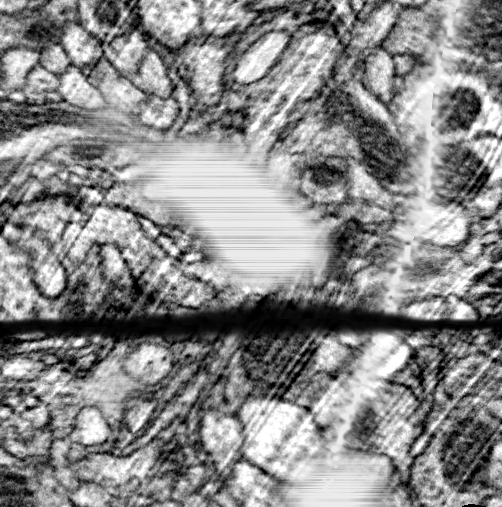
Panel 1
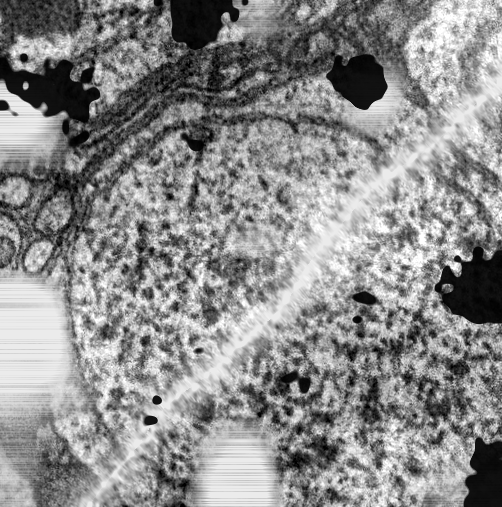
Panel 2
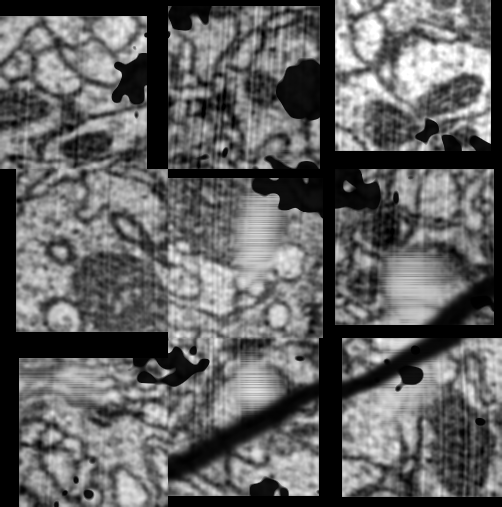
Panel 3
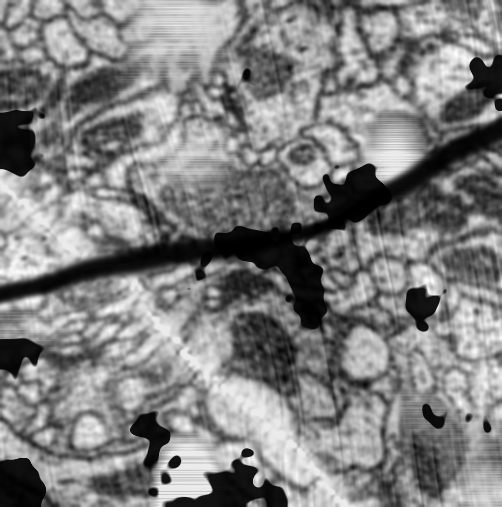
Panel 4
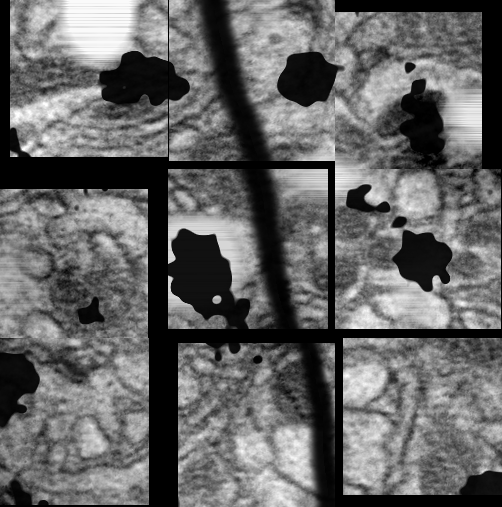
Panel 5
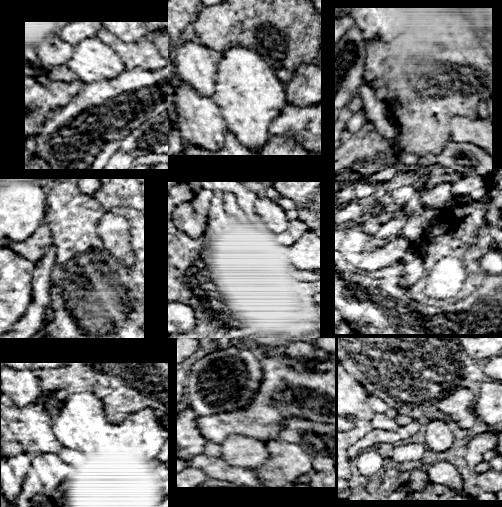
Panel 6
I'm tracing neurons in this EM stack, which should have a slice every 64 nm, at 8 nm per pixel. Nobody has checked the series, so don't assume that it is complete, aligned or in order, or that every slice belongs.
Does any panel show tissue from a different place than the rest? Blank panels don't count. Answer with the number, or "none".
2

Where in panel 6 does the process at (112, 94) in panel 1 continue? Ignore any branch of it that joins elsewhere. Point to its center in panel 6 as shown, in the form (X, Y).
(144, 54)

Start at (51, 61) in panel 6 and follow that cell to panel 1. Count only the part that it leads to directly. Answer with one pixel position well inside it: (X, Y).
(41, 82)

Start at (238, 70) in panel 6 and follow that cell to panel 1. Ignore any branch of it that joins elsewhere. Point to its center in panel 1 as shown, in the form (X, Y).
(284, 441)

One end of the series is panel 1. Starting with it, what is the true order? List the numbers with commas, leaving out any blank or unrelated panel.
1, 5, 3, 4, 6

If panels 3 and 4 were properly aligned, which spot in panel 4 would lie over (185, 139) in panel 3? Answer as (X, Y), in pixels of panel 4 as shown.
(199, 142)

